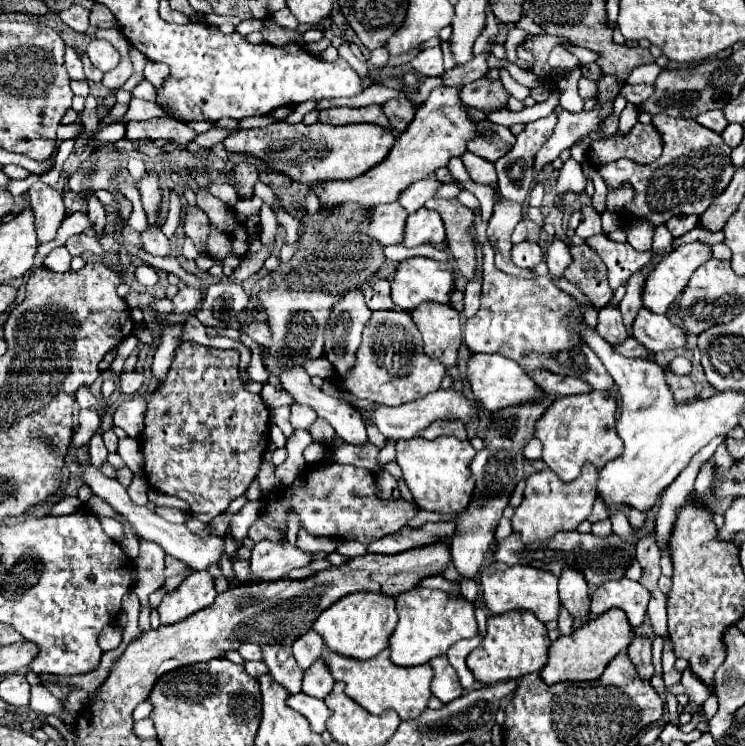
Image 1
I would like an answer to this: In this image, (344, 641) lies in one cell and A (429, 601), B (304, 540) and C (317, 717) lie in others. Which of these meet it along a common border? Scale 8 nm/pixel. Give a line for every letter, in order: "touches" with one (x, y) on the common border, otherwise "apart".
A: touches (396, 624)
B: apart
C: apart

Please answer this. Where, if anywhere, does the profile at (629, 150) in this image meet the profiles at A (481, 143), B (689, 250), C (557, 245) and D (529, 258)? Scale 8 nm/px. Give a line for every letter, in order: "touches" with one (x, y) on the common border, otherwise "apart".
A: apart
B: apart
C: apart
D: apart

